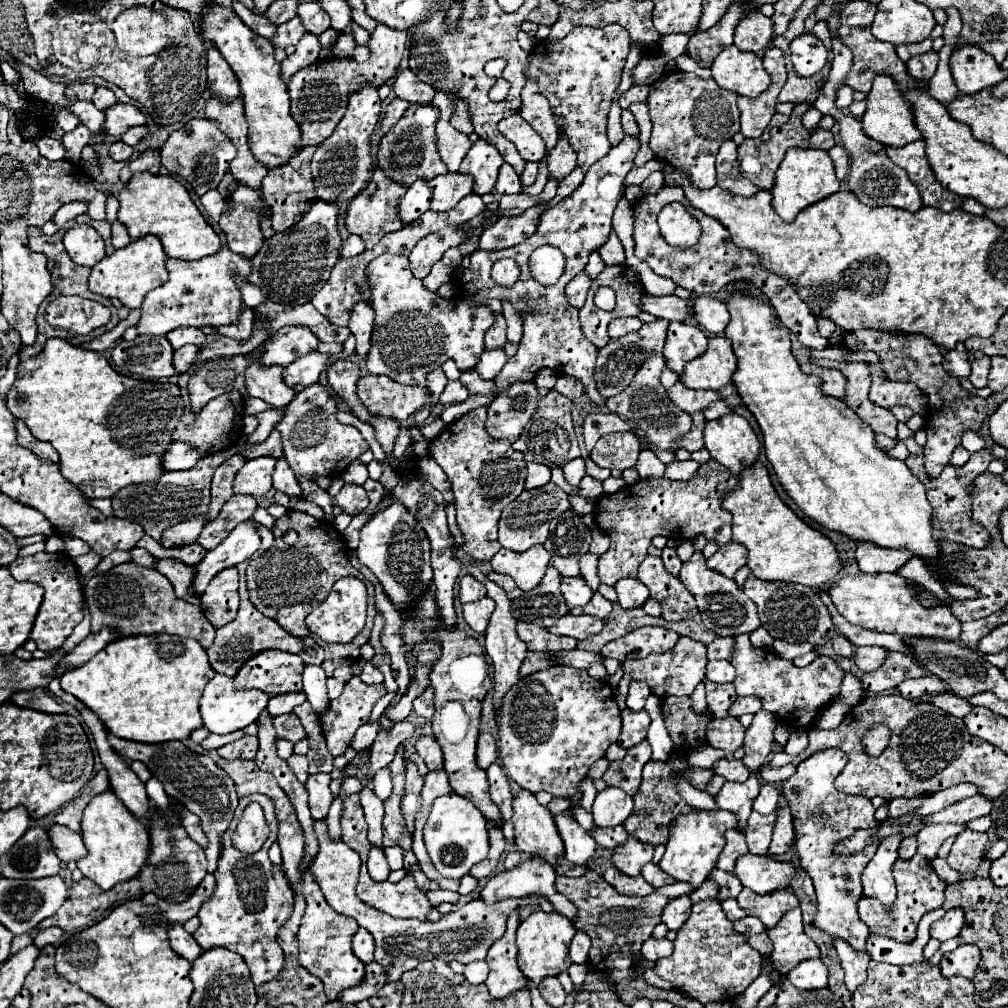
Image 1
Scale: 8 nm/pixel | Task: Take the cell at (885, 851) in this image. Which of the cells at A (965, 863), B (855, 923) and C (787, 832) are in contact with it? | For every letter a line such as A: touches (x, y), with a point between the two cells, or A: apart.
A: apart
B: touches (865, 867)
C: apart

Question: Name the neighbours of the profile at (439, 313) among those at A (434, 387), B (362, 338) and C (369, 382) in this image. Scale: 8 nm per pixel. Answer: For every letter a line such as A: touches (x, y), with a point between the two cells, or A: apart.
A: touches (429, 373)
B: touches (371, 331)
C: touches (397, 381)

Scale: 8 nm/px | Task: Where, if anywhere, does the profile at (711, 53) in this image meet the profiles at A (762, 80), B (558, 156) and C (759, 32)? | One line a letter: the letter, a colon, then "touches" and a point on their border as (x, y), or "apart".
A: touches (719, 53)
B: apart
C: touches (736, 26)

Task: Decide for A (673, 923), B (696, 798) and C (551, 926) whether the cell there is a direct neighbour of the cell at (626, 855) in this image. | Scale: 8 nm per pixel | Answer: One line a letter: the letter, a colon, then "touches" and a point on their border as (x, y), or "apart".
A: apart
B: apart
C: apart

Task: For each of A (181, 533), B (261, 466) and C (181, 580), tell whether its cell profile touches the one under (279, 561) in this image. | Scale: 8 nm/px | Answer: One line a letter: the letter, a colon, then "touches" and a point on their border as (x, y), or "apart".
A: apart
B: apart
C: apart

